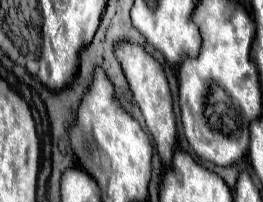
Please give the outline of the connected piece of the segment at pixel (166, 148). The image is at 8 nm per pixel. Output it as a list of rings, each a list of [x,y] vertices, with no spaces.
[[[128,42],[116,44],[116,56],[122,64],[124,76],[128,78],[132,94],[134,94],[140,110],[142,110],[146,126],[148,126],[150,134],[154,136],[158,154],[160,154],[162,162],[166,166],[170,166],[172,164],[172,154],[174,154],[174,148],[176,148],[176,120],[174,120],[174,110],[172,110],[172,92],[170,92],[166,74],[162,70],[162,66],[150,54],[146,54],[144,48],[138,46],[138,44],[128,44]]]

